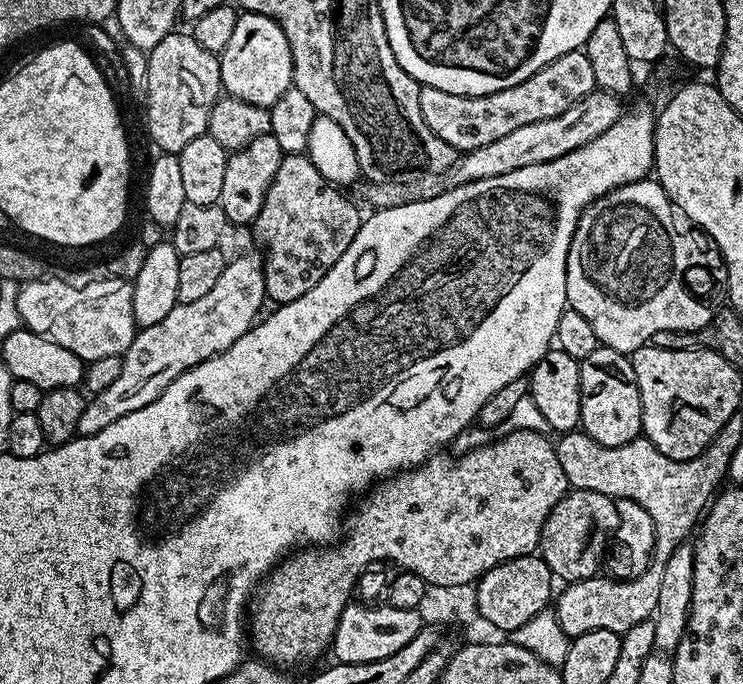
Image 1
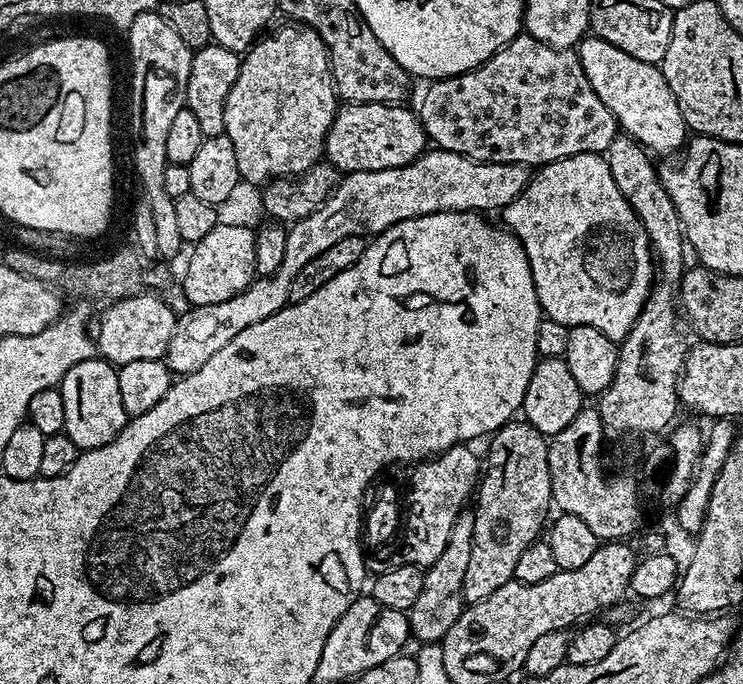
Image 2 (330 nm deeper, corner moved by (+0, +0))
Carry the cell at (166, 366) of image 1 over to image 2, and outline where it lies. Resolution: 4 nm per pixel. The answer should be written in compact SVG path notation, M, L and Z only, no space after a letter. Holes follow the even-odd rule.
M441 148L425 150L414 162L397 168L386 170L370 170L369 172L349 172L341 179L338 187L306 218L302 218L297 224L287 229L286 255L282 258L282 266L273 276L262 276L253 280L250 287L242 290L242 294L234 294L234 298L226 298L226 302L218 302L210 306L192 306L188 311L177 315L174 335L170 337L170 346L166 363L168 369L177 377L194 374L194 370L202 370L226 342L238 338L242 330L262 322L288 307L290 303L290 282L322 250L330 250L334 242L342 242L342 238L351 236L363 236L365 238L375 237L384 232L390 226L402 222L406 218L418 218L422 214L434 214L435 212L479 212L481 214L492 214L495 210L503 210L522 190L526 190L530 179L530 168L527 164L487 164L477 160L467 160L462 154L447 152Z

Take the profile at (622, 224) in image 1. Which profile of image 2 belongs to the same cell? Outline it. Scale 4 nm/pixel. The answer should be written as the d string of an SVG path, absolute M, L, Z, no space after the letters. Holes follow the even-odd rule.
M599 152L555 160L537 172L540 173L529 179L526 190L503 208L502 224L520 239L526 250L541 313L569 328L594 326L594 330L602 330L606 338L617 342L625 340L652 294L658 272L652 244L638 214L634 214L630 202L622 198L622 190L618 190L610 175L607 159Z

